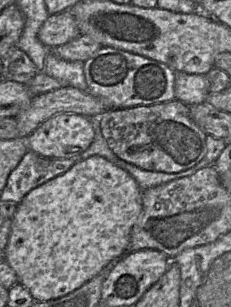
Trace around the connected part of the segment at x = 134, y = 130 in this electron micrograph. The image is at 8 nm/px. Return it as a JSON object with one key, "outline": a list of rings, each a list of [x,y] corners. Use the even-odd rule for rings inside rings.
{"outline":[[[176,99],[154,105],[107,110],[99,116],[99,121],[101,133],[115,155],[147,171],[177,173],[193,167],[206,155],[207,134],[190,117],[189,106]]]}

